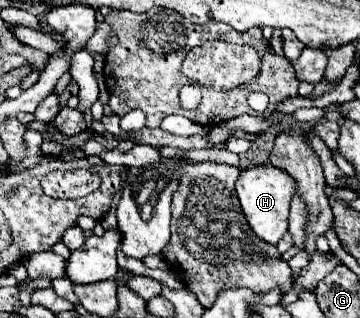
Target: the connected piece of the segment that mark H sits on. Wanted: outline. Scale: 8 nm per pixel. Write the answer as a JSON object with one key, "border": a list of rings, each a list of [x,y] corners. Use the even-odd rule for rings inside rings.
{"border":[[[272,164],[248,166],[240,172],[240,178],[236,180],[236,194],[250,228],[254,228],[258,238],[264,238],[270,244],[278,244],[282,234],[288,230],[288,212],[294,192],[296,192],[294,178],[286,170],[276,168]]]}

